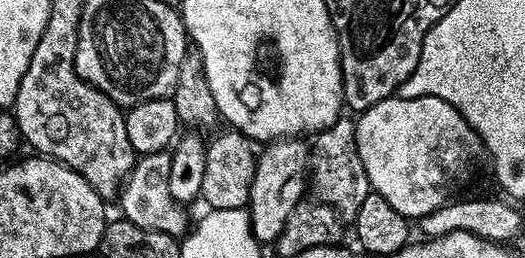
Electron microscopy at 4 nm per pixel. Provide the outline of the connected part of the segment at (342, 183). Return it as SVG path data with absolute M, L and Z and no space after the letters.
M346 116L339 117L337 122L327 126L314 140L310 150L308 178L312 190L318 193L317 201L332 207L339 218L353 220L360 212L360 204L364 204L364 200L372 193L364 164L354 143L354 122L346 119Z

